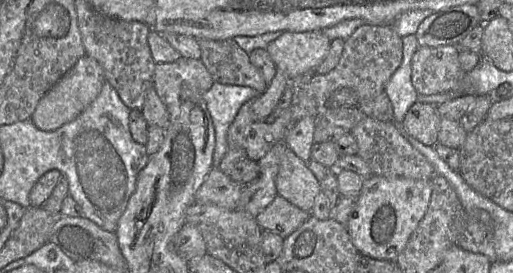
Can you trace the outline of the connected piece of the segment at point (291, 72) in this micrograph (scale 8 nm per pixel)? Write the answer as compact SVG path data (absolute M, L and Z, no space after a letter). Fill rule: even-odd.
M322 31L310 32L283 32L276 40L271 42L268 51L276 69L281 70L291 81L315 71L316 67L324 60L330 48L330 40Z

